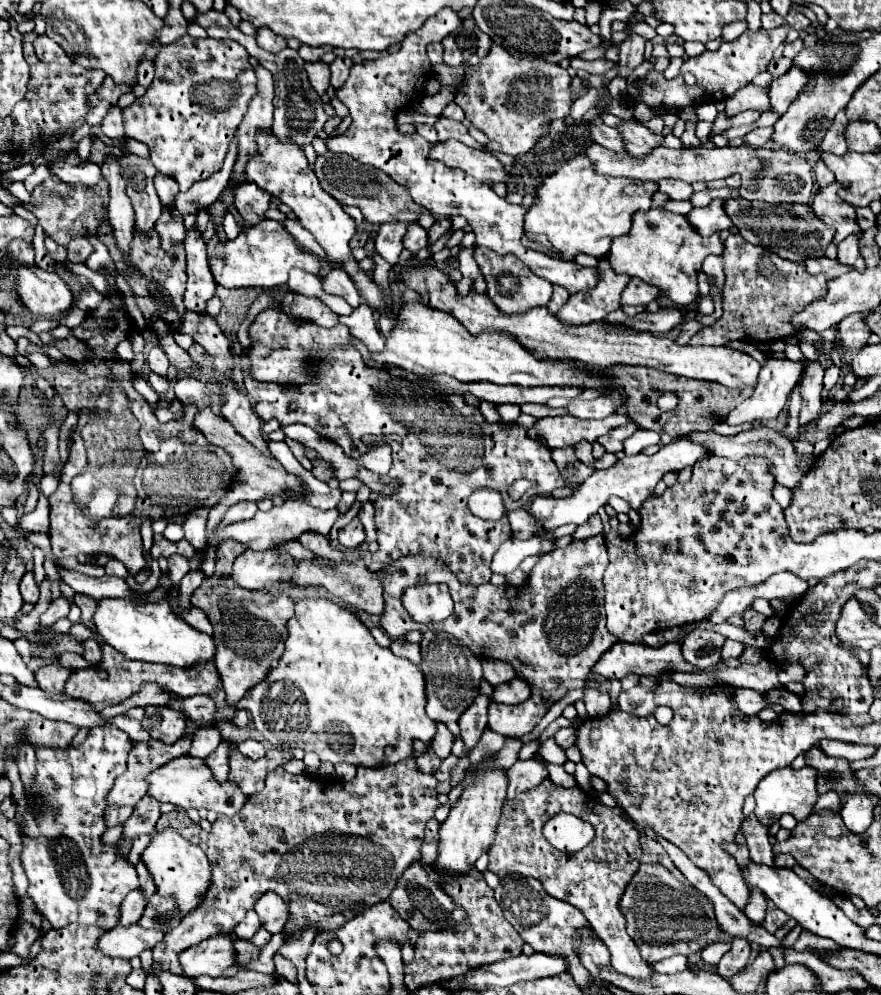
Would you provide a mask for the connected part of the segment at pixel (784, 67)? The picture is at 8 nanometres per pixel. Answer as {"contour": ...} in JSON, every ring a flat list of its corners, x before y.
{"contour":[[778,58,778,60,772,60,772,64,768,64,768,72,778,78,778,76,784,76,786,72,792,67,792,60,789,58]]}

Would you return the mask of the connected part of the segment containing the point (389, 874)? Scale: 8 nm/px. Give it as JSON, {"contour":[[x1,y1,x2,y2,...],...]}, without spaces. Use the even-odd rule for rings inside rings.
{"contour":[[412,756,388,766,358,766,354,780,336,784,324,784,324,780,308,774,294,776,284,768,272,770,266,776,264,790,250,796,240,814,232,818,218,814,212,824,206,850,212,866,210,886,200,898,200,906,184,916,180,924,166,932,164,940,156,944,154,962,158,964,154,964,154,968,182,974,178,950,196,946,210,936,232,934,240,918,244,918,268,890,276,892,288,904,288,920,284,926,286,942,294,942,306,926,316,926,320,932,334,932,368,906,388,900,404,870,420,858,426,822,434,818,434,812,440,806,436,786,438,780,432,774,420,772,416,758]]}

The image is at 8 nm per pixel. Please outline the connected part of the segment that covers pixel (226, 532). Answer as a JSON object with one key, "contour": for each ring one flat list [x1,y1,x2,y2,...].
{"contour":[[286,500,282,506,274,506,272,510,268,512,256,512,254,518,250,520,242,520,242,522,234,522,226,528,218,528,214,532,210,532,208,536,208,546,220,546,222,540,236,540,240,544,244,544,248,550,268,550,272,548,274,544,278,542,286,542,286,540,296,540,300,538,302,532,318,532,318,534,328,534,332,524,336,522,338,518,338,512,336,510,318,510,318,508,312,508,310,504,306,502,294,502,294,500]]}

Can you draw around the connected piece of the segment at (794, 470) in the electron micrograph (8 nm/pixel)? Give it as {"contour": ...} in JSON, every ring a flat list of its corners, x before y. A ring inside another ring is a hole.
{"contour":[[772,428,748,430,748,432,740,432,736,436,730,436,730,438,728,436,720,436,716,432,690,432,679,438,688,439,696,442,696,444,700,444,700,446,704,446,704,448,708,448,712,452,712,456,726,456,726,458,732,458,732,460,740,460,740,458,766,458,770,462,770,470,772,470,776,482,786,486,786,488,796,486,796,482,800,482,800,478,802,478,802,472,798,470,798,460,802,460,802,458,810,460,812,458,812,456,798,456,794,452,792,442,786,436,782,436,776,430,772,430]]}

